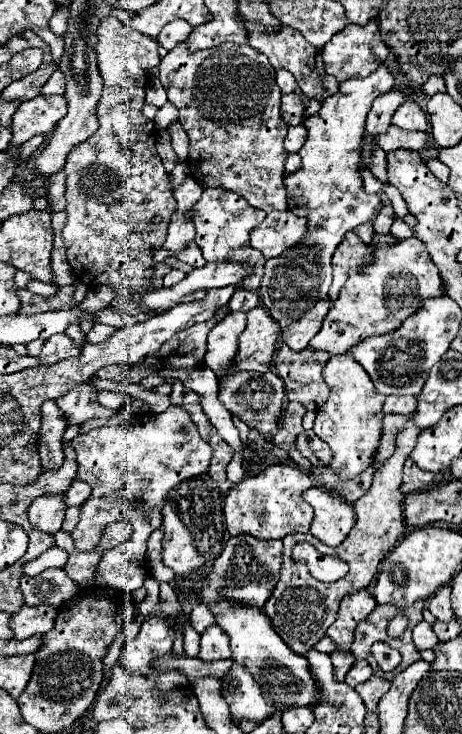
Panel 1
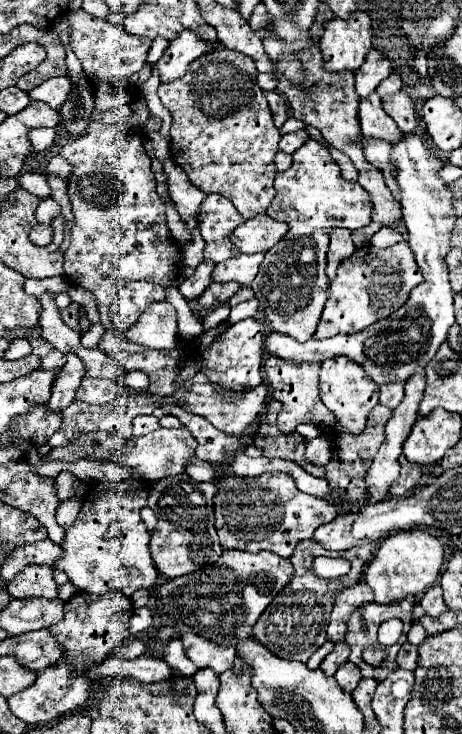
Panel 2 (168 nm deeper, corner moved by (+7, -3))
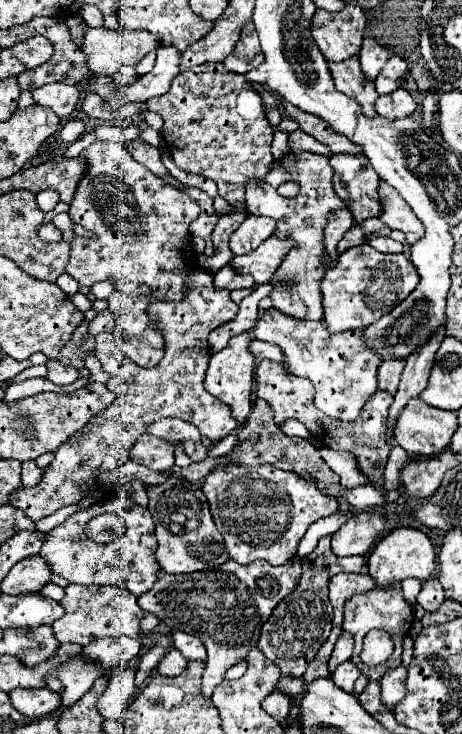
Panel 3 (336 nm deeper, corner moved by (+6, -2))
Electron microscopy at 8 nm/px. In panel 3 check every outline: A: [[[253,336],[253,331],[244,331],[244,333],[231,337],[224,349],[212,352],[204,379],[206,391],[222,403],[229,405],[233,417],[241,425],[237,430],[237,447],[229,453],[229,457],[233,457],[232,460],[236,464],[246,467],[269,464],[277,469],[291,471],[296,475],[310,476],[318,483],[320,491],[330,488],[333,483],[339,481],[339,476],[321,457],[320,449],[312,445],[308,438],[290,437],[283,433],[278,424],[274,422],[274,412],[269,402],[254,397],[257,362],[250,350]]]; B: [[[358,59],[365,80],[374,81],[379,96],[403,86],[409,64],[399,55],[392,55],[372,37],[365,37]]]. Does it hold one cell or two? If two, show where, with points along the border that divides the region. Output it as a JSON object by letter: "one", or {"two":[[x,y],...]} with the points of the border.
{"A":{"two":[[253,396],[250,411],[241,425]]},"B":{"two":[[392,55],[374,78],[375,81]]}}

